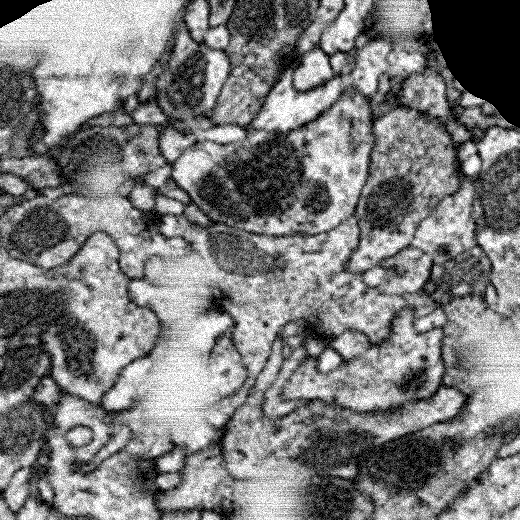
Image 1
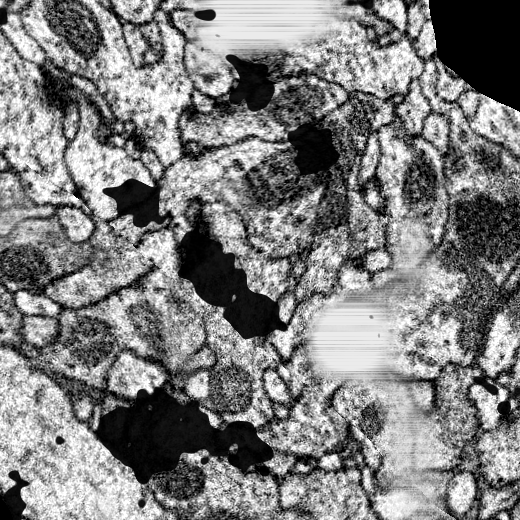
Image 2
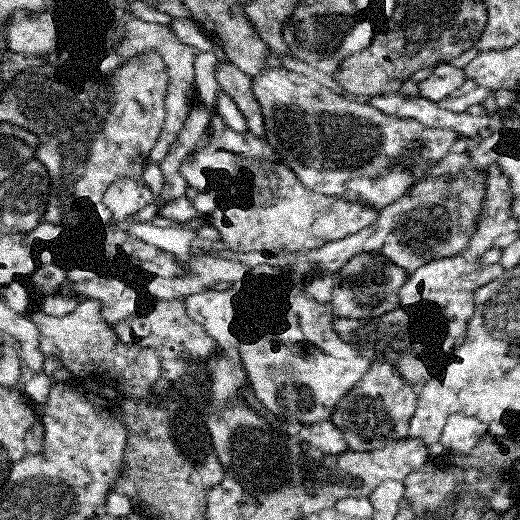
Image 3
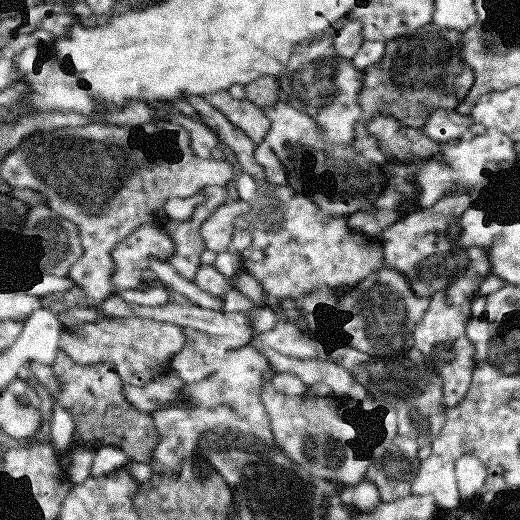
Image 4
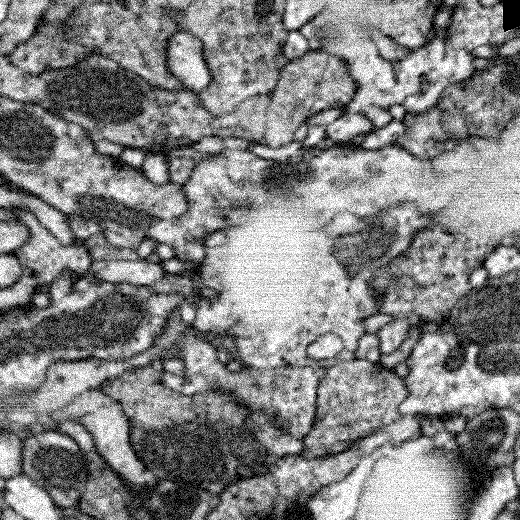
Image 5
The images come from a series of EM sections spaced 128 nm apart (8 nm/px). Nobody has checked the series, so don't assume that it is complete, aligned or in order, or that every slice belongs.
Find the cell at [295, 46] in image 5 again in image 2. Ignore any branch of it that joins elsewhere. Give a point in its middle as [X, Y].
[29, 302]

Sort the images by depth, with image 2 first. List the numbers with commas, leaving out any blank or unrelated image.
2, 4, 3, 1, 5

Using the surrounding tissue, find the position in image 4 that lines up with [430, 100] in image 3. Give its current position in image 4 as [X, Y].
[437, 144]

